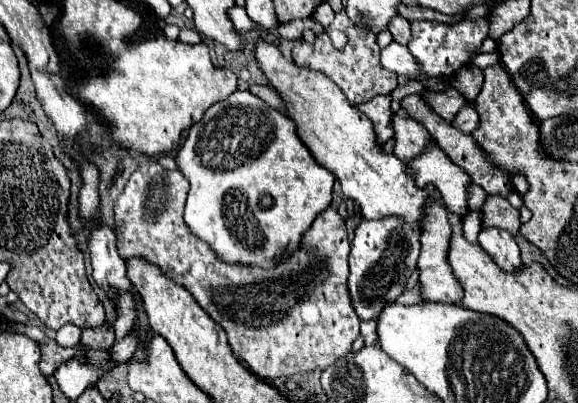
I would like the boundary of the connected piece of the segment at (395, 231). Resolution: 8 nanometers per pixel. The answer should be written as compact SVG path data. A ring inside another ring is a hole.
M383 217L377 221L365 221L355 227L349 255L349 291L353 307L361 319L375 319L383 305L397 299L403 293L403 285L417 267L419 257L419 231L413 229L403 217Z

